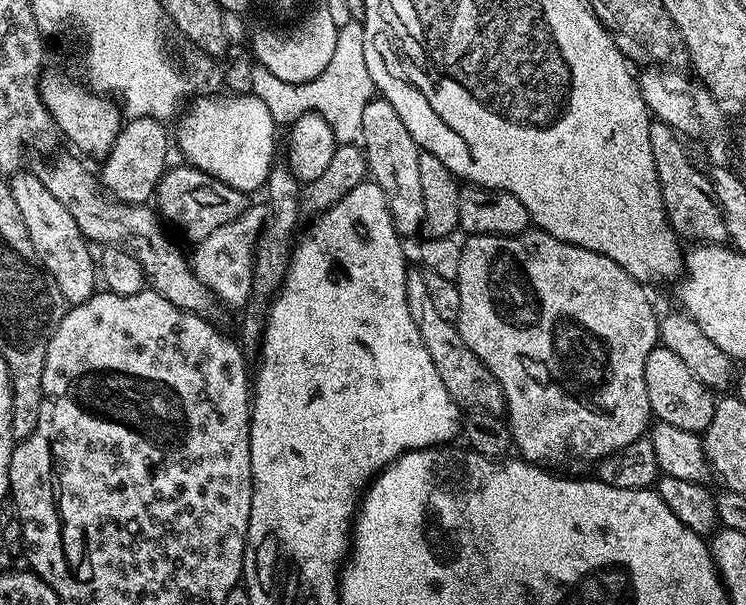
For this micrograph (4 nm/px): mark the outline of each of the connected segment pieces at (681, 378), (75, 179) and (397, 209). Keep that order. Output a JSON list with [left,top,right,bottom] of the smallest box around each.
[[646,346,717,434],[39,160,210,314],[360,98,422,237]]

